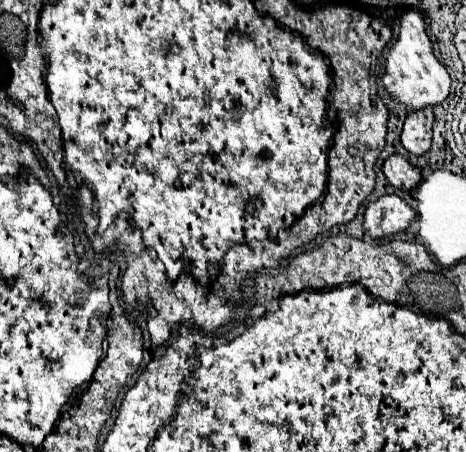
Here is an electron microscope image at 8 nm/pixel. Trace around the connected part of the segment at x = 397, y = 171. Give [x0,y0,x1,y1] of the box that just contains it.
[382,154,422,192]

